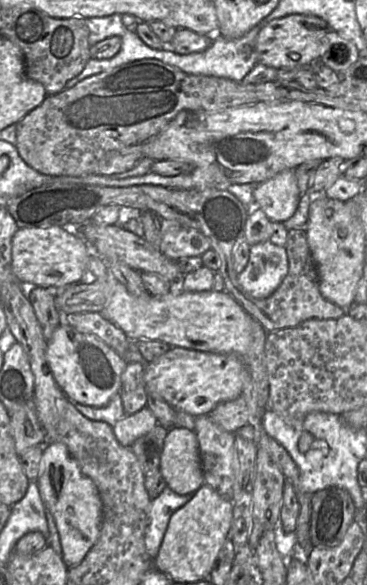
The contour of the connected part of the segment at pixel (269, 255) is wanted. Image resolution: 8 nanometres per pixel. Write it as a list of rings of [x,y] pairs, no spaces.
[[[266,240],[250,246],[249,260],[237,280],[252,297],[264,299],[279,287],[288,268],[286,249]]]

